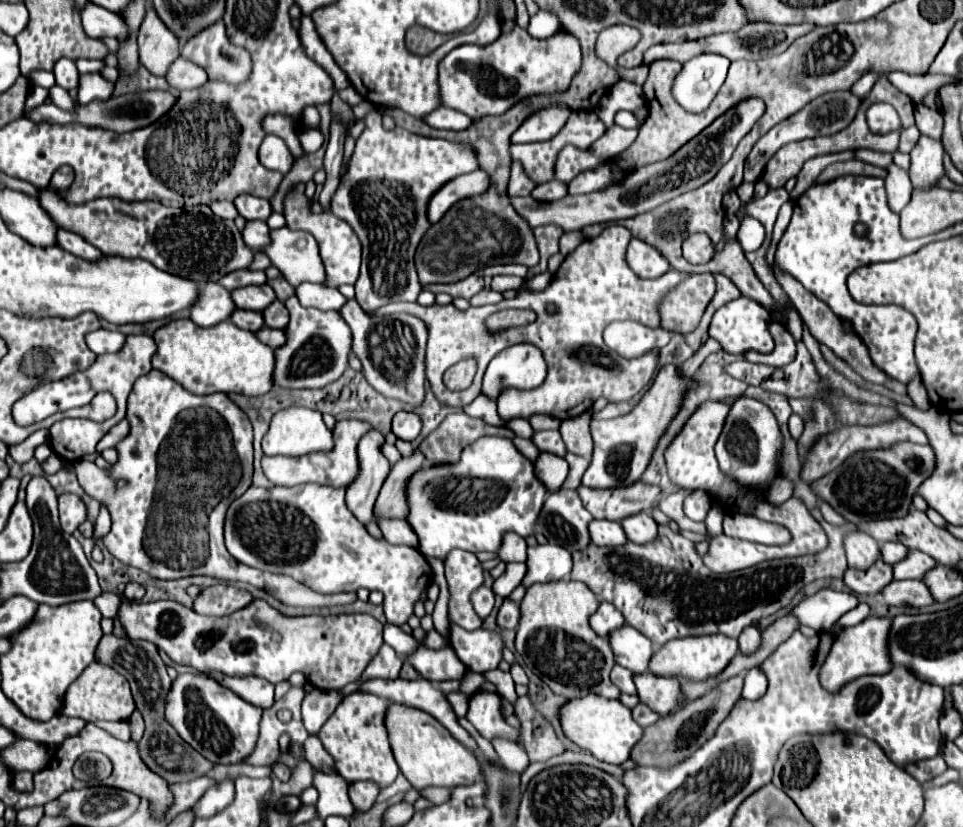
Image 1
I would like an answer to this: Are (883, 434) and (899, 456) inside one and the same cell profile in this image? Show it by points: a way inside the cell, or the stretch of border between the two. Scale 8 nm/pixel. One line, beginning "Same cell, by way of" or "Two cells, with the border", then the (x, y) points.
Two cells, with the border (818, 480), (829, 472), (834, 471), (845, 460), (859, 452), (889, 451), (898, 443), (915, 443), (920, 445), (927, 445), (929, 443)

